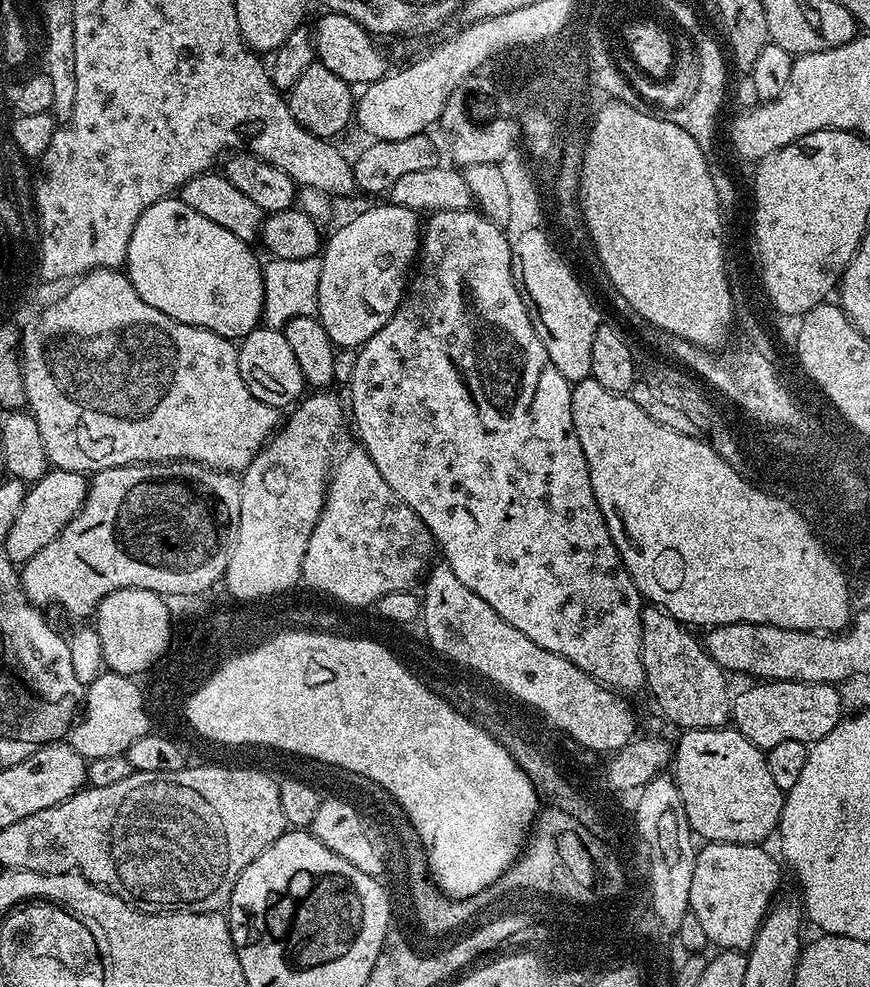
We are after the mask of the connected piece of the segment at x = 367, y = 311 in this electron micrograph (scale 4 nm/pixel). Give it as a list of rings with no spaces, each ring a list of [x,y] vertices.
[[[391,202],[380,204],[377,208],[368,208],[360,212],[349,224],[344,224],[332,237],[327,237],[322,248],[320,277],[318,278],[318,319],[330,334],[337,349],[359,349],[382,326],[390,322],[396,307],[404,298],[406,281],[409,279],[408,267],[413,267],[422,247],[422,220],[414,210],[403,208]]]

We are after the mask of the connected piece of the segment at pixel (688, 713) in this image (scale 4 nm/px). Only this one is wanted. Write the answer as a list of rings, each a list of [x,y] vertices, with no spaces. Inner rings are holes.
[[[648,606],[641,611],[642,622],[642,662],[644,663],[644,678],[647,691],[652,691],[660,712],[672,724],[677,724],[677,729],[689,728],[723,728],[732,719],[733,697],[728,696],[728,680],[724,669],[710,658],[705,650],[699,635],[689,630],[679,620],[673,618],[668,612],[658,607]]]

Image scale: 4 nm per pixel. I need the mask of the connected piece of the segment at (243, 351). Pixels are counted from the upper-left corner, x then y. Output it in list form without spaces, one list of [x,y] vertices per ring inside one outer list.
[[[257,326],[253,332],[246,334],[244,339],[239,341],[236,353],[242,382],[246,382],[254,398],[266,402],[272,408],[283,410],[284,407],[287,409],[295,405],[305,395],[302,366],[298,366],[298,358],[294,358],[294,350],[290,350],[281,329]]]

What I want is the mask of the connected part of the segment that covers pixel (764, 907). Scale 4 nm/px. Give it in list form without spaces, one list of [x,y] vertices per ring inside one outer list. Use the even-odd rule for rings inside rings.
[[[708,842],[697,851],[696,861],[694,862],[694,879],[690,882],[690,902],[688,907],[691,915],[698,918],[698,922],[702,922],[702,927],[706,930],[706,938],[709,945],[715,946],[720,950],[748,950],[751,949],[752,943],[756,941],[756,935],[764,922],[764,917],[768,915],[773,907],[774,901],[777,899],[776,891],[780,888],[780,868],[776,865],[776,860],[770,853],[760,844],[735,844],[734,842]]]

